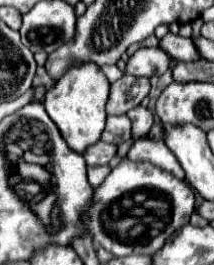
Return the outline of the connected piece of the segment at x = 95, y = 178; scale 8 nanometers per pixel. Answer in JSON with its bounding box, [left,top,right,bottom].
[87,167,111,187]

